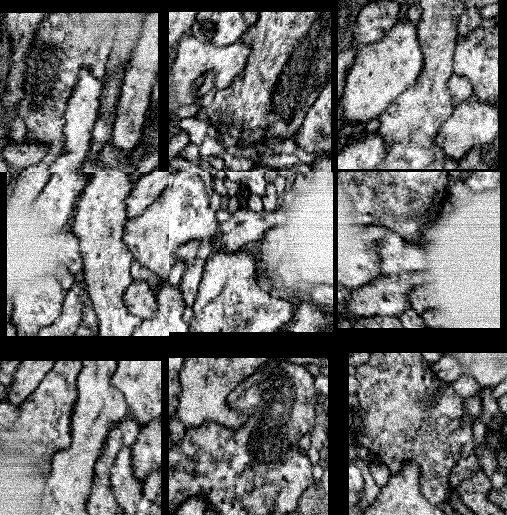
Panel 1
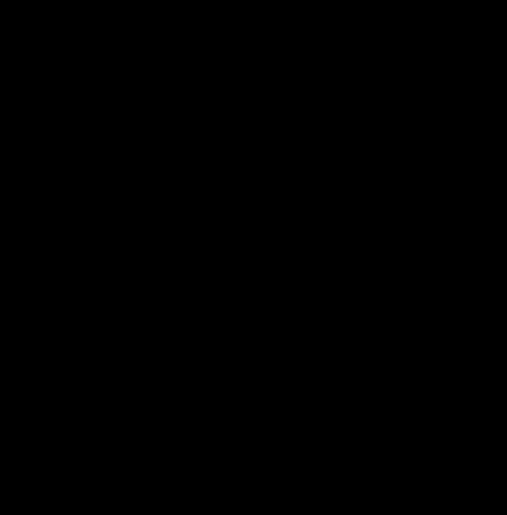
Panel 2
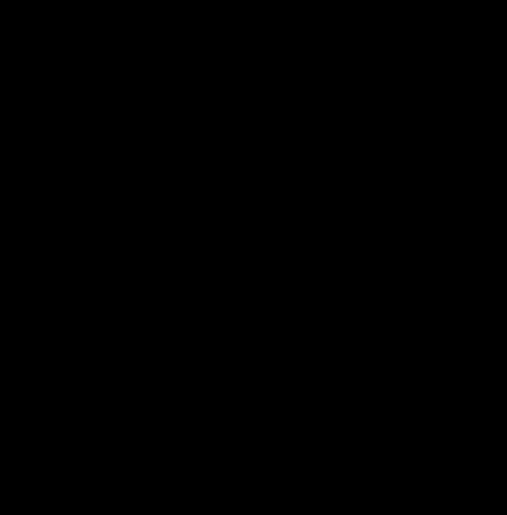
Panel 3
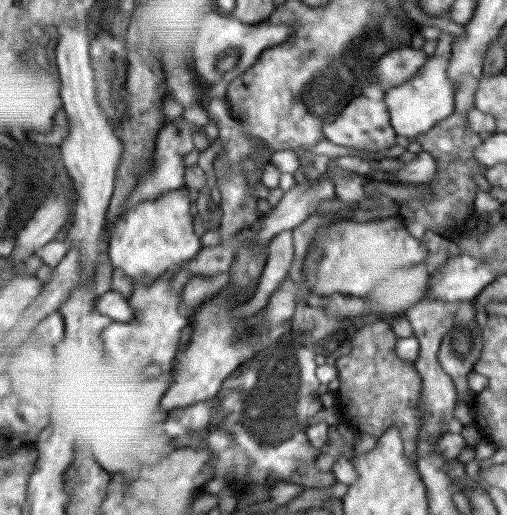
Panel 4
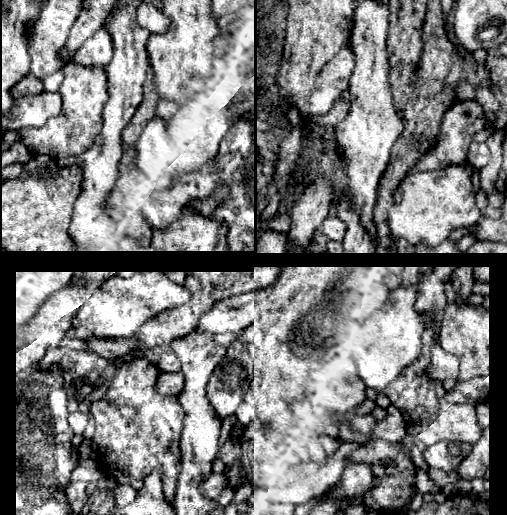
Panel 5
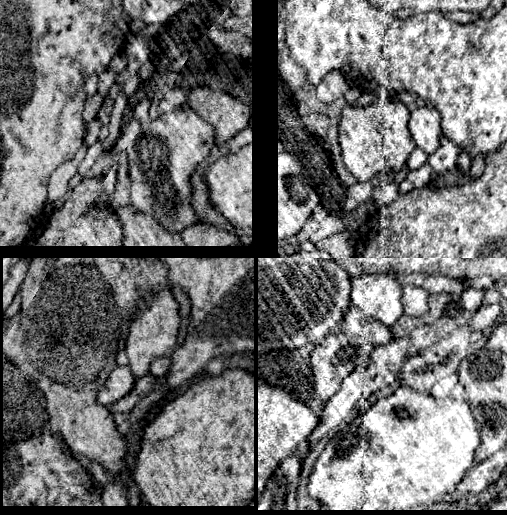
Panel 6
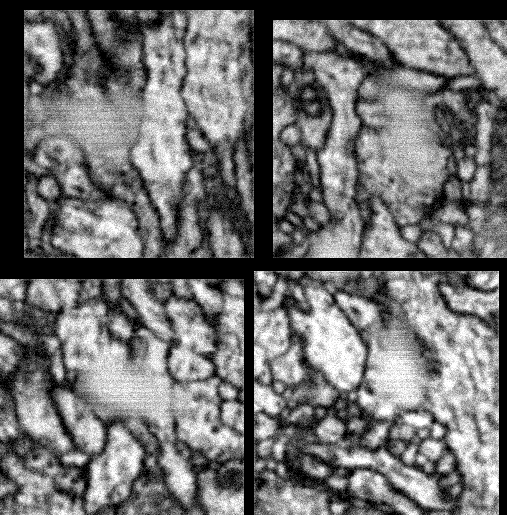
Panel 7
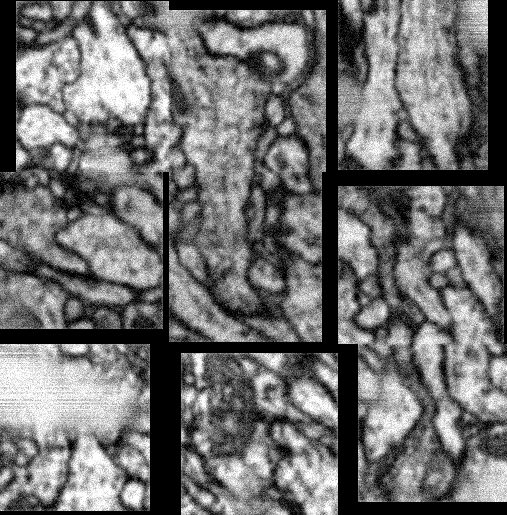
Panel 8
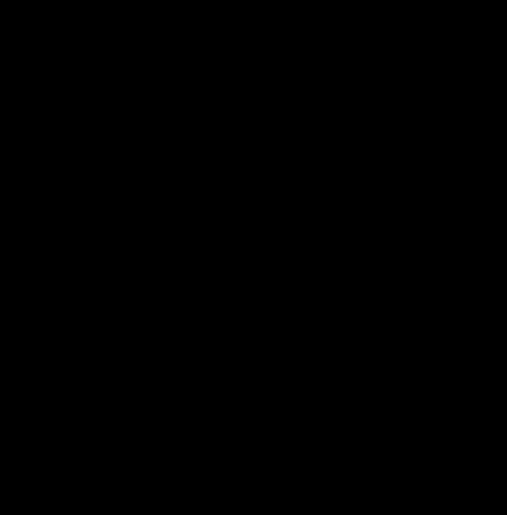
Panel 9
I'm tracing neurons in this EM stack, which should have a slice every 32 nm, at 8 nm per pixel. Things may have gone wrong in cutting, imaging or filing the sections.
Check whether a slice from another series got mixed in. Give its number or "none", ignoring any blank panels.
6

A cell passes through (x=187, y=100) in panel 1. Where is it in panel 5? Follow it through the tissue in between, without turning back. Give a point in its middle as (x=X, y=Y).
(x=484, y=16)

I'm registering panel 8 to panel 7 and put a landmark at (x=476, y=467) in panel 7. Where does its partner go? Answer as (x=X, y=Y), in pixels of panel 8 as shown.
(x=219, y=196)

